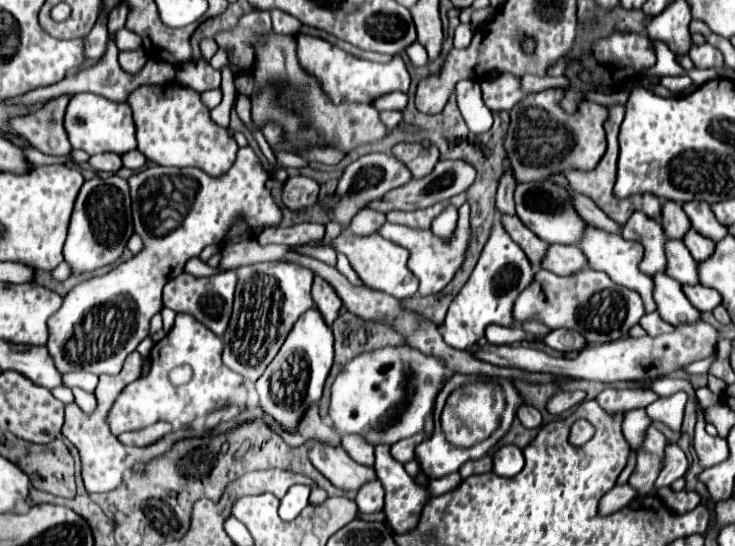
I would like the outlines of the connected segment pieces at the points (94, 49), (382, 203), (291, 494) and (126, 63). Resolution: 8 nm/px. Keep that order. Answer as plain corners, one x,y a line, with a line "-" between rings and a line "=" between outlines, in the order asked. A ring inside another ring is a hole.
106,13
98,19
98,25
84,37
84,49
86,49
86,59
98,61
102,53
106,51
106,41
108,41
108,29
106,29
=
440,161
432,173
428,173
422,179
412,179
404,187
396,187
390,193
386,193
378,201
370,201
366,207
380,211
380,213
390,213
390,211
416,211
416,209
426,209
434,203
446,203
450,197
466,191
470,187
470,181
474,181
474,169
466,165
466,161
=
292,485
280,501
280,517
292,521
309,504
311,488
308,485
=
138,49
138,51
120,51
120,55
118,55
120,67
124,71
128,71
128,73
138,73
144,67
146,61
148,61
148,55
146,55
144,49

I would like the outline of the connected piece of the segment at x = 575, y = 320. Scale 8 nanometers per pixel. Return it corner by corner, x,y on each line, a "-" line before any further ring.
538,269
532,285
520,293
514,303
514,319
518,323
534,317
550,329
574,329
586,337
588,343
608,343
620,339
644,315
642,299
636,291
610,281
602,271
582,269
568,277

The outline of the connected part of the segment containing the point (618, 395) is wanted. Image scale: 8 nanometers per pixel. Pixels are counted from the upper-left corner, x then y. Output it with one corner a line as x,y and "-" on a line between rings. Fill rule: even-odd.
604,389
596,401
598,405
610,413
616,415
620,411
628,411
632,409
642,409
648,407
650,403
654,403
658,399
658,395
650,389

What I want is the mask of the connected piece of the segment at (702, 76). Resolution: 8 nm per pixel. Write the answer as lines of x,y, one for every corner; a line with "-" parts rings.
693,68
687,71
687,74
692,79
692,81
699,86
709,80
712,80
718,77
718,73
714,68
710,68
710,69

